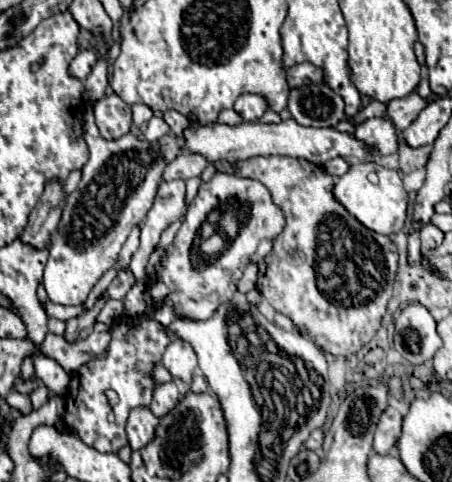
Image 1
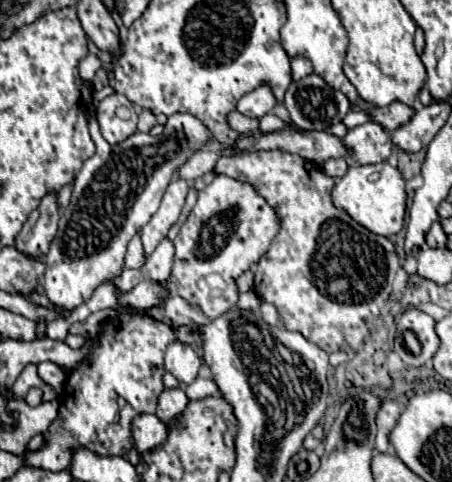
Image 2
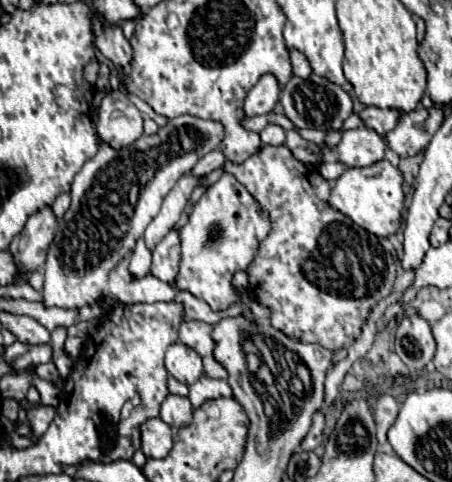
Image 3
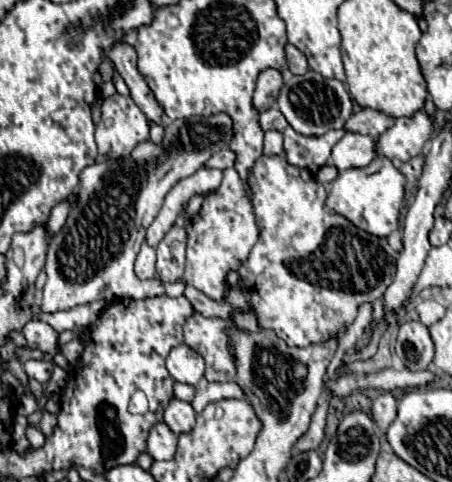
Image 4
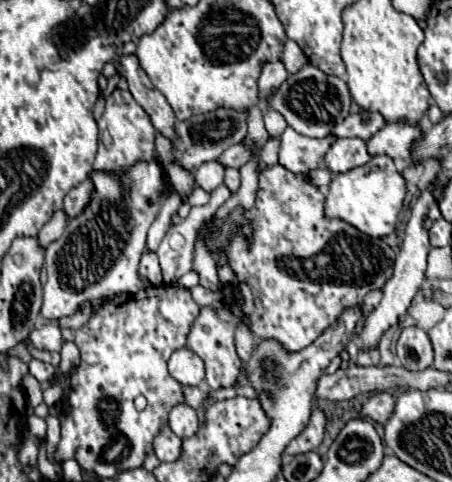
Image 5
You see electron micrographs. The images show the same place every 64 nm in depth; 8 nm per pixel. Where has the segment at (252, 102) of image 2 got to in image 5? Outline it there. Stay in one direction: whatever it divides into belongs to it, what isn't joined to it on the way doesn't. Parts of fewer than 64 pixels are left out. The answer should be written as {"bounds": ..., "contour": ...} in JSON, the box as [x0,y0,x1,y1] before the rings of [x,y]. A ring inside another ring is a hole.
{"bounds":[258,62,288,100],"contour":[[[282,62],[266,64],[262,68],[260,80],[258,80],[258,98],[268,100],[280,88],[280,84],[286,80],[286,76],[288,76],[288,72],[286,72]]]}

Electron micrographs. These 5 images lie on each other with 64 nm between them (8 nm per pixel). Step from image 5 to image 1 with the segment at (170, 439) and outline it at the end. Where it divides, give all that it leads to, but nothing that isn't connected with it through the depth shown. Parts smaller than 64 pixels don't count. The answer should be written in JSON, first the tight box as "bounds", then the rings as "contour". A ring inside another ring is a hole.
{"bounds":[126,406,158,450],"contour":[[[138,406],[130,410],[128,422],[126,422],[126,438],[132,450],[144,448],[144,444],[152,440],[152,432],[156,430],[156,420],[158,418],[146,406]]]}

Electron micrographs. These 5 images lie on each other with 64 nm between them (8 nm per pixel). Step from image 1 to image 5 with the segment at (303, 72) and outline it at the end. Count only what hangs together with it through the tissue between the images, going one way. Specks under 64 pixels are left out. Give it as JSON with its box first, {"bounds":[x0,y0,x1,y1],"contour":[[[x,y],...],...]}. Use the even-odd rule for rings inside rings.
{"bounds":[282,40,308,72],"contour":[[[288,40],[286,44],[284,44],[284,54],[282,54],[282,62],[284,62],[284,66],[286,66],[286,70],[288,72],[298,72],[308,60],[306,60],[306,56],[304,56],[304,52],[298,48],[298,44],[296,42],[292,42],[292,40]]]}

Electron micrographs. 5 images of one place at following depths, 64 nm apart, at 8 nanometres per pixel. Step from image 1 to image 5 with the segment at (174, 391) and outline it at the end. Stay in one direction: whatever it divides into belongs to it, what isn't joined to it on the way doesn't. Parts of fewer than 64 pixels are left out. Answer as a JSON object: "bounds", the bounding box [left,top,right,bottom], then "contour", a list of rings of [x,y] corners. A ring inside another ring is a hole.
{"bounds":[168,404,198,438],"contour":[[[176,404],[168,414],[168,426],[180,438],[194,436],[196,428],[198,428],[196,410],[192,406],[188,406],[188,404]]]}

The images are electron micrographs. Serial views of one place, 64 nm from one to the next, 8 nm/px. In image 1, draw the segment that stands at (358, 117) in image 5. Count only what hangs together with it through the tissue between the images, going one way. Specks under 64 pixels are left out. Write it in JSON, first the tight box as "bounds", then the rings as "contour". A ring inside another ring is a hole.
{"bounds":[386,92,426,132],"contour":[[[412,92],[406,98],[400,100],[390,100],[388,102],[388,110],[386,116],[396,124],[396,128],[400,132],[404,132],[414,120],[416,116],[426,108],[426,100],[418,96],[418,92]]]}

